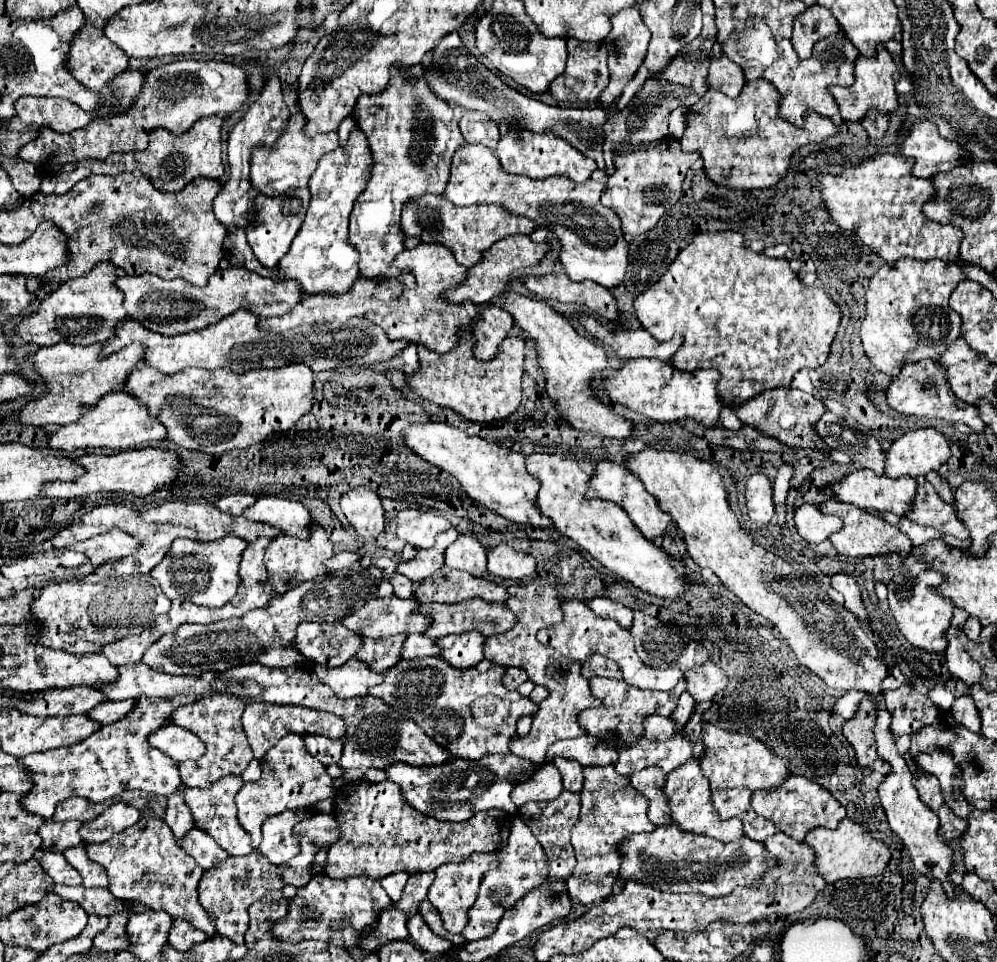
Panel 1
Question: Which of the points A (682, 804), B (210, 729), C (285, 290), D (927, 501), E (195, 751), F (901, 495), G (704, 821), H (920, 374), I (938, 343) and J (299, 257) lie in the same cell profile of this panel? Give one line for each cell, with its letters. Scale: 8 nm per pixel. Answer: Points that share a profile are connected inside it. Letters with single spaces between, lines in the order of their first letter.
A G
B
C
D
E
F
H
I
J

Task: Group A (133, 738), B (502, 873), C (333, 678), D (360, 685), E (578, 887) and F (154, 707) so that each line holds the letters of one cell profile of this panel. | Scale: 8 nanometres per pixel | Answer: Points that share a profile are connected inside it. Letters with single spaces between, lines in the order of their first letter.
A F
B
C D
E

